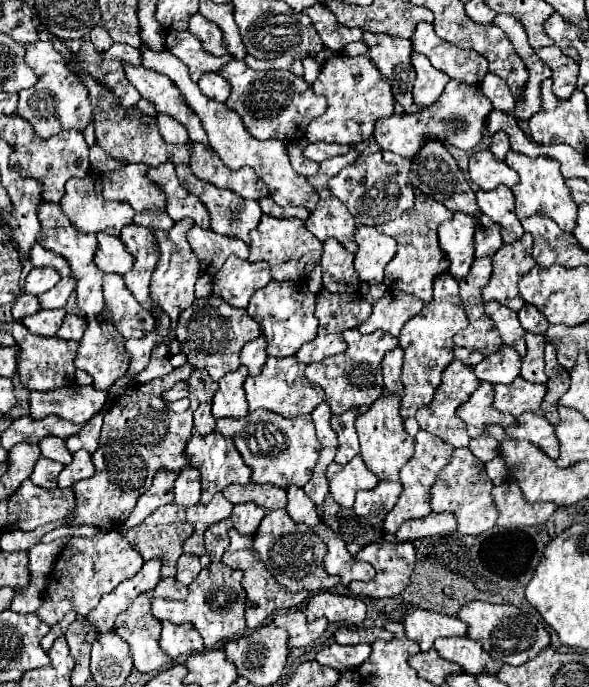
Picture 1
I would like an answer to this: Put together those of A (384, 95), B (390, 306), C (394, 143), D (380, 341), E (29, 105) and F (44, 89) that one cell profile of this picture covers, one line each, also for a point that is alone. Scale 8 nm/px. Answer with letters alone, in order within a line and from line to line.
A
B
C
D
E F

